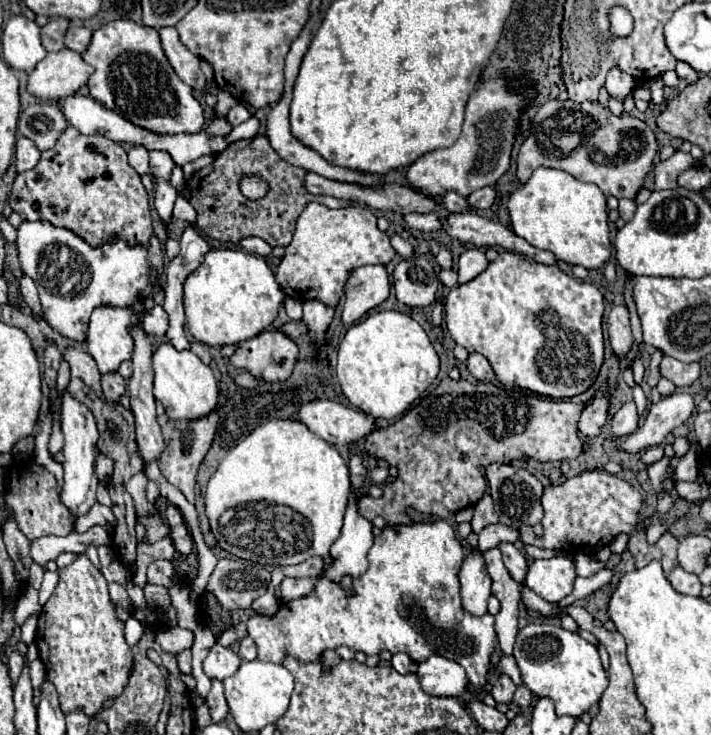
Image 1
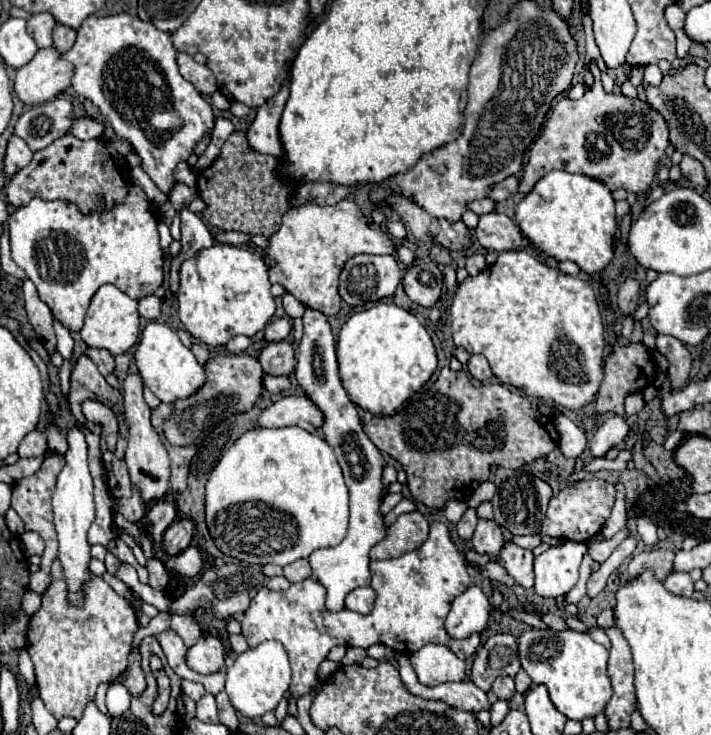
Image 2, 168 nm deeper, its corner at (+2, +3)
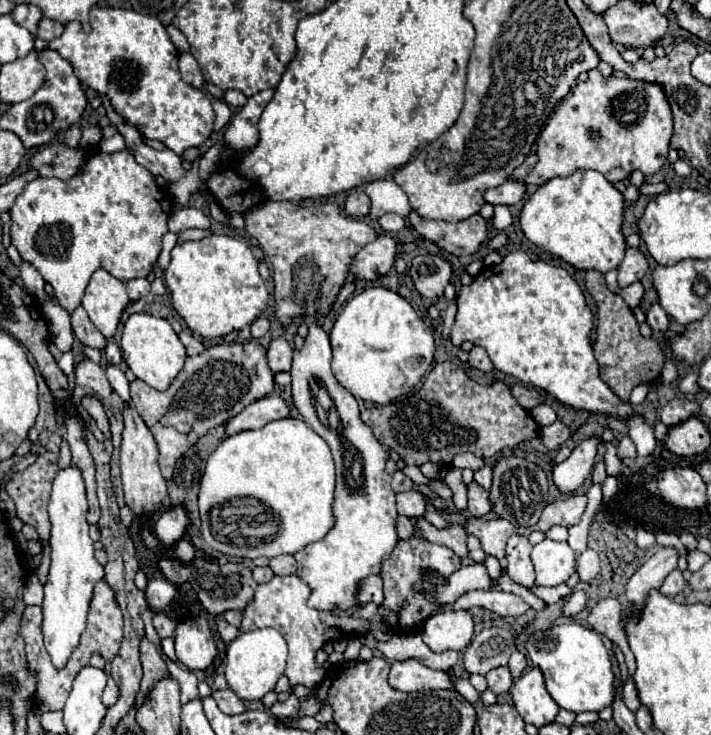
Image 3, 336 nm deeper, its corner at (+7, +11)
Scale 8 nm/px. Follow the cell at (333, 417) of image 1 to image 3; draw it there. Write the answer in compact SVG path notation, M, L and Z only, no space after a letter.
M267 395L255 403L249 403L239 415L227 423L227 435L235 435L245 429L261 429L269 421L289 417L289 405L279 395Z

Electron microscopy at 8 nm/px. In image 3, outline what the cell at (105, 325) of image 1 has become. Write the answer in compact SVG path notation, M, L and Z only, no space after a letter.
M97 269L85 289L83 309L87 311L91 323L111 339L117 333L121 315L129 305L125 283L109 275L105 269Z

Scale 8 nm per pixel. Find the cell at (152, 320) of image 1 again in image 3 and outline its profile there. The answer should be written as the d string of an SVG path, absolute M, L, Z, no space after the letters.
M133 279L127 283L127 295L131 301L139 301L149 293L149 281L147 279Z

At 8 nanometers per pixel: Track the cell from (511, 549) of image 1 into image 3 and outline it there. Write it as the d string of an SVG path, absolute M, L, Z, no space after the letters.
M513 535L507 541L507 575L523 585L523 587L533 587L535 585L535 571L533 571L533 563L531 563L531 543L527 541L527 537L521 535Z

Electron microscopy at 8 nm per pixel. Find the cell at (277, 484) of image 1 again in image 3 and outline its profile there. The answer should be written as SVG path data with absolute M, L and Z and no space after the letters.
M281 419L281 421L271 421L265 427L257 429L257 431L241 431L233 437L227 437L225 441L221 441L221 445L209 455L207 465L205 465L205 473L200 480L199 489L199 514L201 518L201 535L203 539L219 553L227 555L227 557L247 557L247 559L255 559L259 555L265 557L277 557L277 555L293 555L297 551L301 551L305 545L313 543L313 541L321 541L335 525L335 515L333 515L333 501L335 501L335 465L333 465L333 457L329 451L329 445L301 419Z

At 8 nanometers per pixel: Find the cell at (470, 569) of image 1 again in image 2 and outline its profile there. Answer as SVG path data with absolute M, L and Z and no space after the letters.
M472 585L460 597L454 599L446 617L446 631L452 639L466 639L474 633L482 633L488 625L490 601L480 587Z

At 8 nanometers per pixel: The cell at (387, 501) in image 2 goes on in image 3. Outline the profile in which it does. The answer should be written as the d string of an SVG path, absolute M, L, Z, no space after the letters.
M395 471L395 475L393 475L393 491L395 493L401 493L401 491L409 491L411 487L413 487L413 483L411 483L411 479L407 479L401 471Z

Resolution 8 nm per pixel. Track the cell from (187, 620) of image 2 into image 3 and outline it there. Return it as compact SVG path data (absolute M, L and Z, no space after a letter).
M71 465L57 473L49 501L51 569L45 583L45 601L41 607L45 647L55 667L63 667L67 663L67 657L79 643L79 635L85 629L93 585L101 581L105 575L104 567L93 557L93 541L89 537L89 525L85 521L85 515L87 515L85 481L81 469L77 465Z

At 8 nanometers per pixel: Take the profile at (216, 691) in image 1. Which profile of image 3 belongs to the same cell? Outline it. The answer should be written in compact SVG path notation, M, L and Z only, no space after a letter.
M223 689L223 691L213 691L213 699L217 701L219 709L227 715L237 715L245 711L245 705L241 703L241 699L231 691L231 689Z

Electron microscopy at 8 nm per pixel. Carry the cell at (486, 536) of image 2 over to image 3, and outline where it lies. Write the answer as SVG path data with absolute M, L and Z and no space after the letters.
M473 481L469 485L469 513L473 517L485 517L489 511L491 511L489 495Z

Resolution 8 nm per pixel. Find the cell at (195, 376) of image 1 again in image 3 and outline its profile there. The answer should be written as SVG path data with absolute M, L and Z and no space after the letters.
M149 313L129 315L121 335L121 351L125 363L137 375L137 379L145 381L157 391L165 391L175 381L175 377L185 367L185 359L187 359L185 347L179 341L173 327L169 325L169 321L161 317L153 317Z

